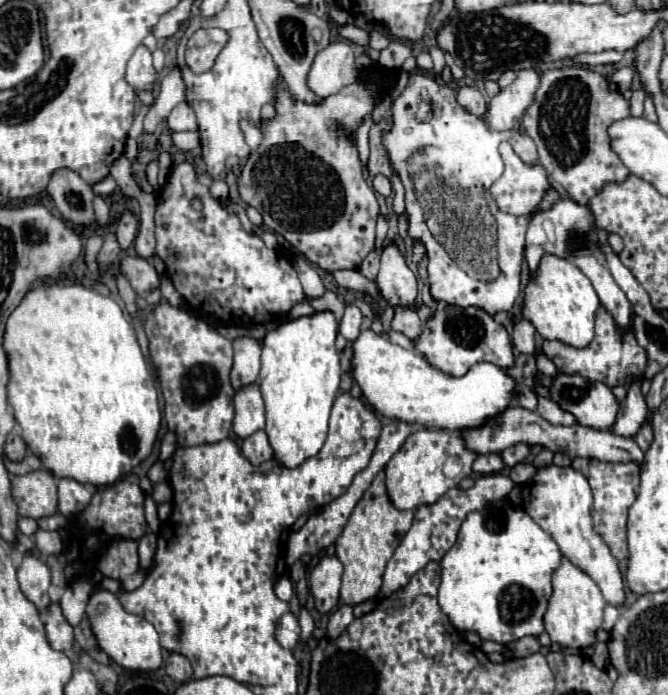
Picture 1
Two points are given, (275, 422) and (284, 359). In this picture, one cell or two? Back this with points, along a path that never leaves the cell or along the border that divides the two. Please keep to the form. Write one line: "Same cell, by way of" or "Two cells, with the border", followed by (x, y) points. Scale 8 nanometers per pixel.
Same cell, by way of (294, 371)

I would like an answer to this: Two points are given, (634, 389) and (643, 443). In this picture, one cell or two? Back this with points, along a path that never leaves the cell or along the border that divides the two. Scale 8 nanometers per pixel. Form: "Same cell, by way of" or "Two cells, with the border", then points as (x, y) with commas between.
Two cells, with the border (633, 437), (640, 430), (640, 427), (647, 420), (650, 420)

